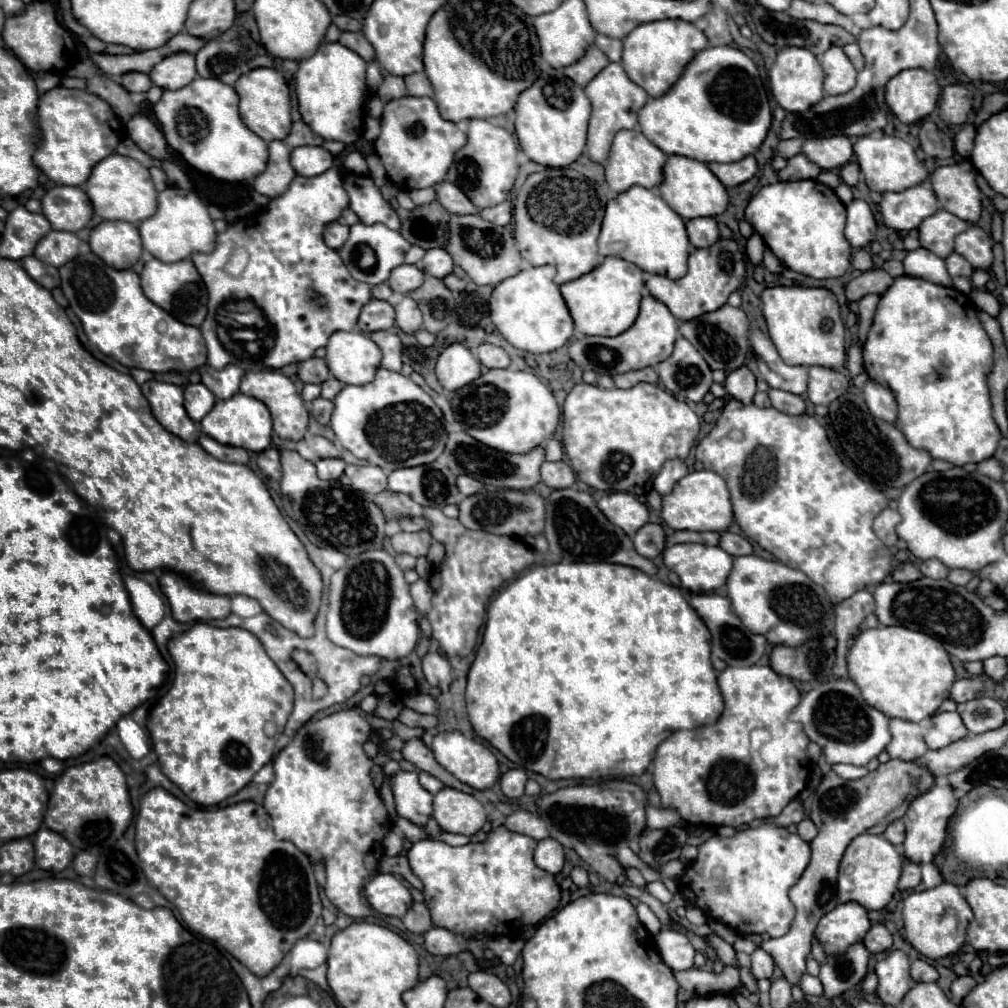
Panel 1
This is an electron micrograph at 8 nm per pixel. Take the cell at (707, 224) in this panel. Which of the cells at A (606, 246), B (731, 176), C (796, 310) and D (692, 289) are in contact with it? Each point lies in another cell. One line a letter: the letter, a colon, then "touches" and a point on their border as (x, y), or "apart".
A: touches (688, 237)
B: apart
C: apart
D: touches (710, 245)

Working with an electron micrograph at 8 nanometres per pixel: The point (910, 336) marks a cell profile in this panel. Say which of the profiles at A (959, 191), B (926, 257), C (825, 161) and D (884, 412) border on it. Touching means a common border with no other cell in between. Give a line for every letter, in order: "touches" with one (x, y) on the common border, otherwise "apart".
A: apart
B: touches (928, 281)
C: apart
D: touches (891, 393)

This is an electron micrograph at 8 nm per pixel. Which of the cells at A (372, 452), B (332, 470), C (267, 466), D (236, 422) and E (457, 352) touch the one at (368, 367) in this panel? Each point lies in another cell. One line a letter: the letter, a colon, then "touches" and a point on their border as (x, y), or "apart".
A: touches (364, 383)
B: apart
C: apart
D: apart
E: apart

